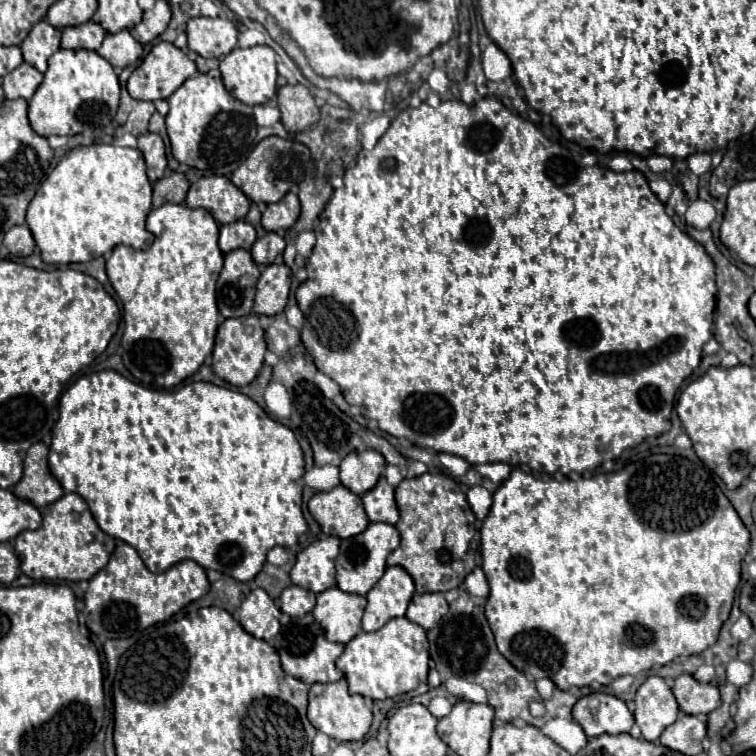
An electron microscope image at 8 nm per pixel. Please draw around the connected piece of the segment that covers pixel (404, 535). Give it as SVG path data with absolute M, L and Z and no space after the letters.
M423 473L419 477L403 479L395 489L395 501L401 515L395 525L401 535L401 545L387 557L387 565L403 567L413 577L417 593L459 587L475 567L471 555L475 515L459 483L443 473Z

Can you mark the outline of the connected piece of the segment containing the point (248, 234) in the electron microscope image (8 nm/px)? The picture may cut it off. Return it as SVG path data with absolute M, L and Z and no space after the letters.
M239 219L235 223L229 225L221 225L221 235L219 235L219 249L223 253L229 253L233 249L251 249L251 245L255 243L257 235L251 223L247 223L245 219Z

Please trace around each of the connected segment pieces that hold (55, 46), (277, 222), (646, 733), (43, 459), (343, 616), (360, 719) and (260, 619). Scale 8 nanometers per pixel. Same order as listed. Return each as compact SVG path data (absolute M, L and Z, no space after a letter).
M39 21L31 27L23 43L19 45L23 59L39 69L41 73L47 71L47 59L59 51L59 41L61 41L61 31L47 21Z
M287 193L283 201L267 205L265 213L261 215L261 225L265 231L289 229L295 225L297 217L299 217L299 197L295 193Z
M647 677L635 695L635 723L643 739L657 741L659 735L675 723L679 713L671 687L661 677Z
M43 443L31 445L23 461L23 477L13 489L19 499L29 501L35 507L51 505L63 495L61 483L49 471L47 453L49 449Z
M331 587L317 595L313 617L319 621L329 641L347 645L347 641L361 633L365 605L367 599L363 595L351 595L339 587Z
M341 679L337 683L315 683L309 689L309 709L307 717L315 729L323 731L331 739L337 741L361 741L371 727L371 709L365 705L361 695L349 695L347 681Z
M255 589L245 597L237 611L237 617L243 629L257 639L269 641L279 633L281 611L263 589Z

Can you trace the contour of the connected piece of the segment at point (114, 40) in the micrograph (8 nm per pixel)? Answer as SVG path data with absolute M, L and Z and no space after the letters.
M119 31L119 33L107 33L103 45L97 49L97 53L107 59L113 67L127 67L137 63L137 59L143 55L141 43L133 39L129 31Z

